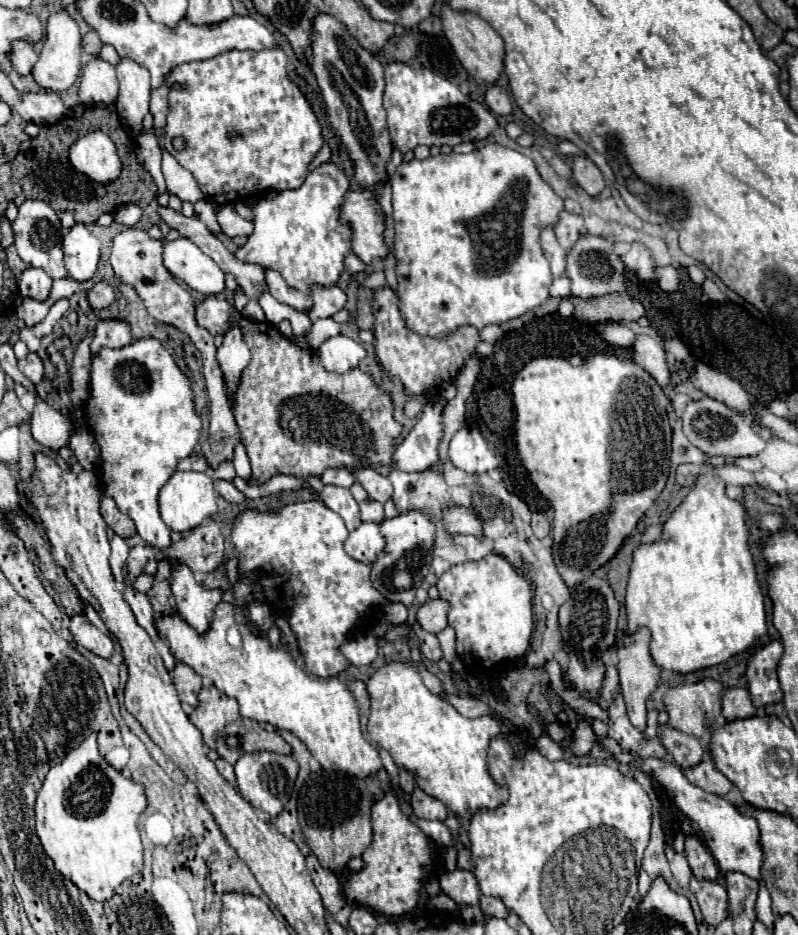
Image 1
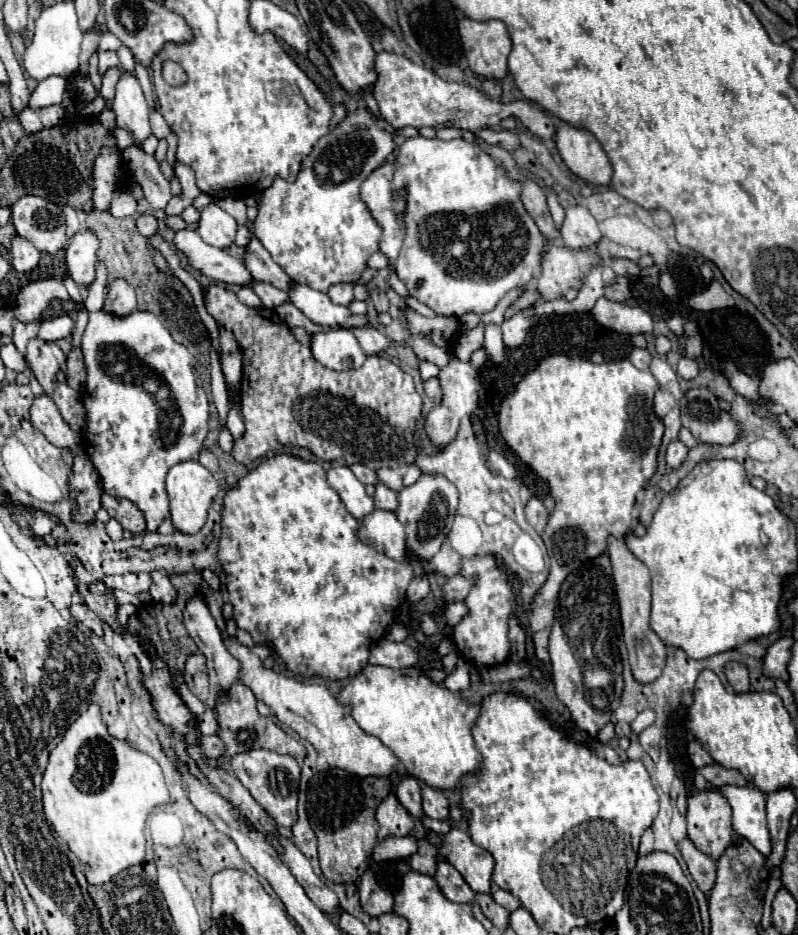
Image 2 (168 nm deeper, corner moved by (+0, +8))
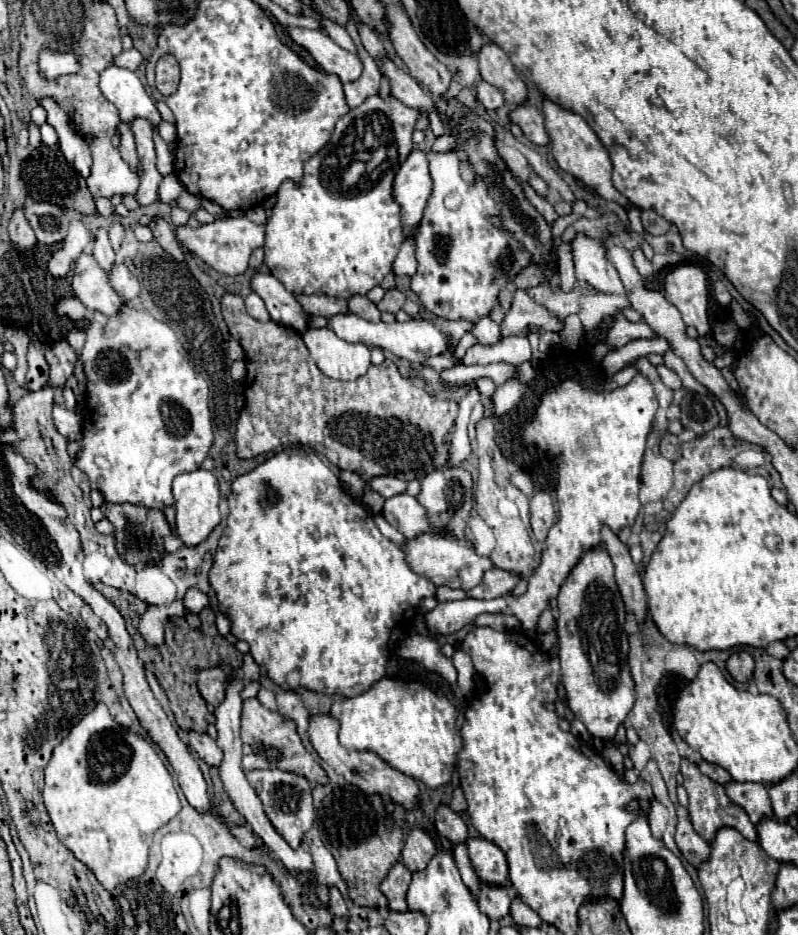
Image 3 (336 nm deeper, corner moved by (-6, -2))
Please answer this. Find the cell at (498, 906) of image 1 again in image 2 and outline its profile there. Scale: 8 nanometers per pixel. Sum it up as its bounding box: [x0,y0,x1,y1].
[491,890,521,912]

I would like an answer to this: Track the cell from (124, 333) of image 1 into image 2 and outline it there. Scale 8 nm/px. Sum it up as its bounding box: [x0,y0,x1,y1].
[103,280,137,316]

